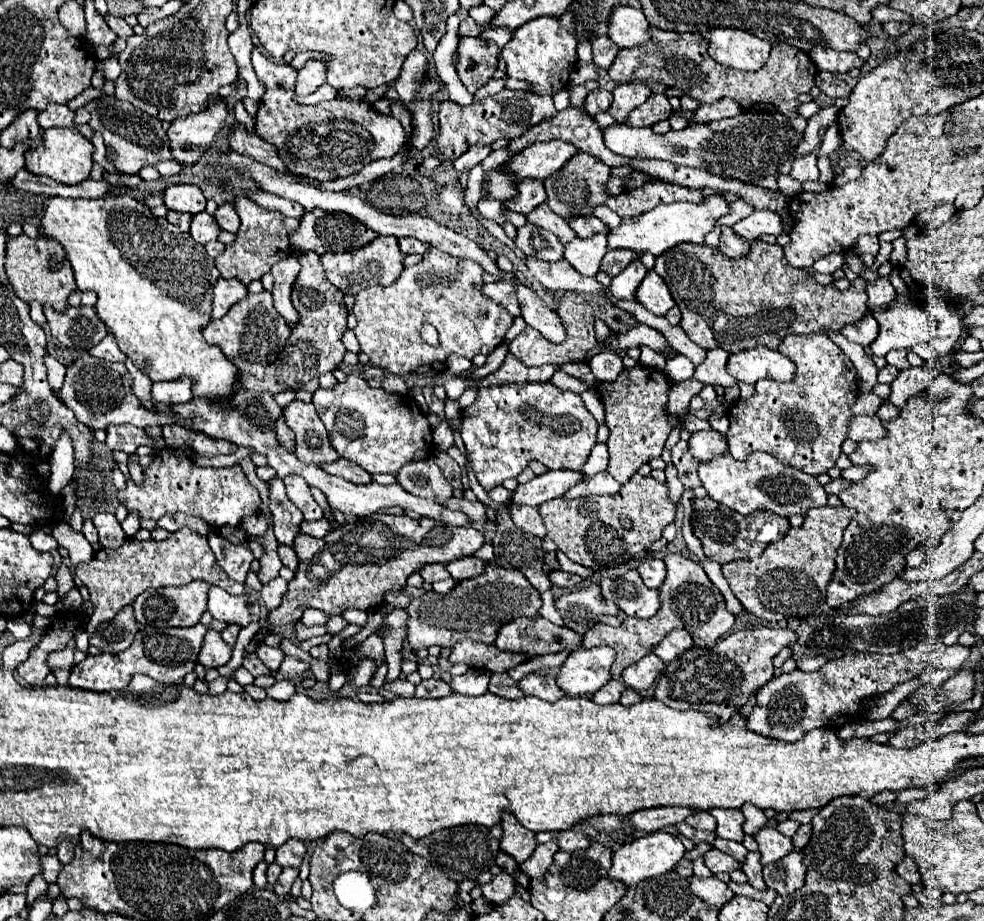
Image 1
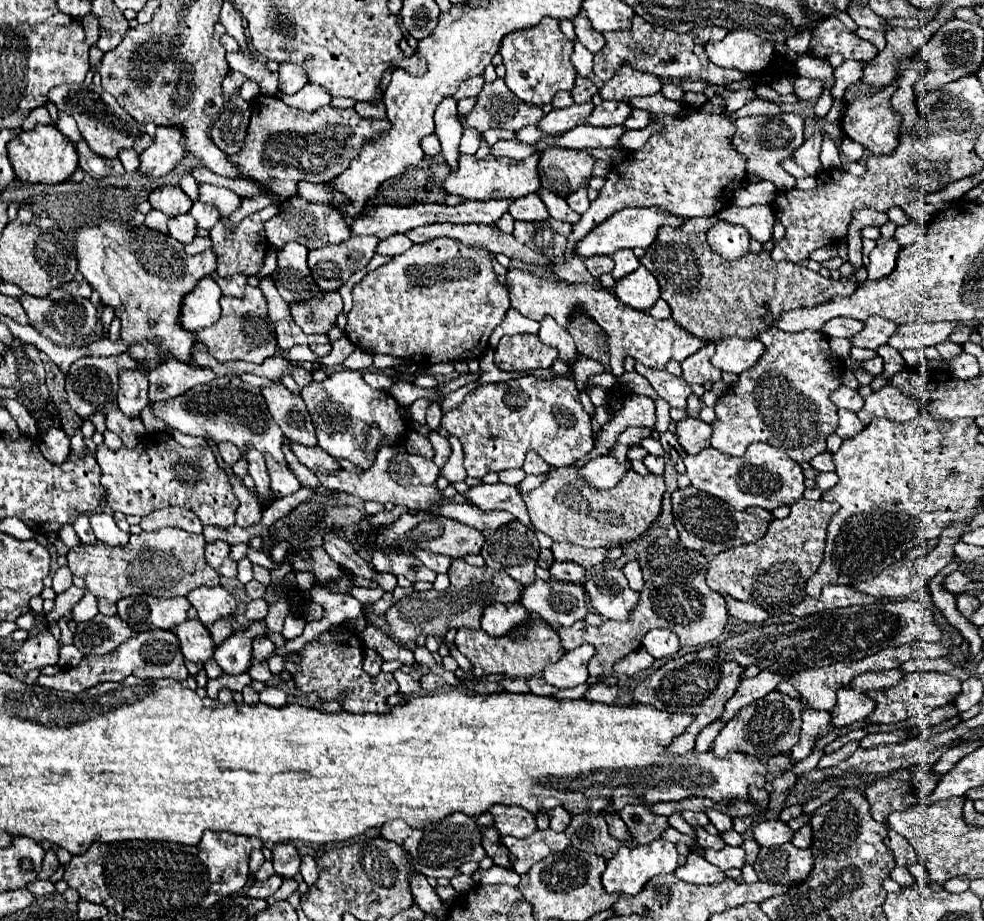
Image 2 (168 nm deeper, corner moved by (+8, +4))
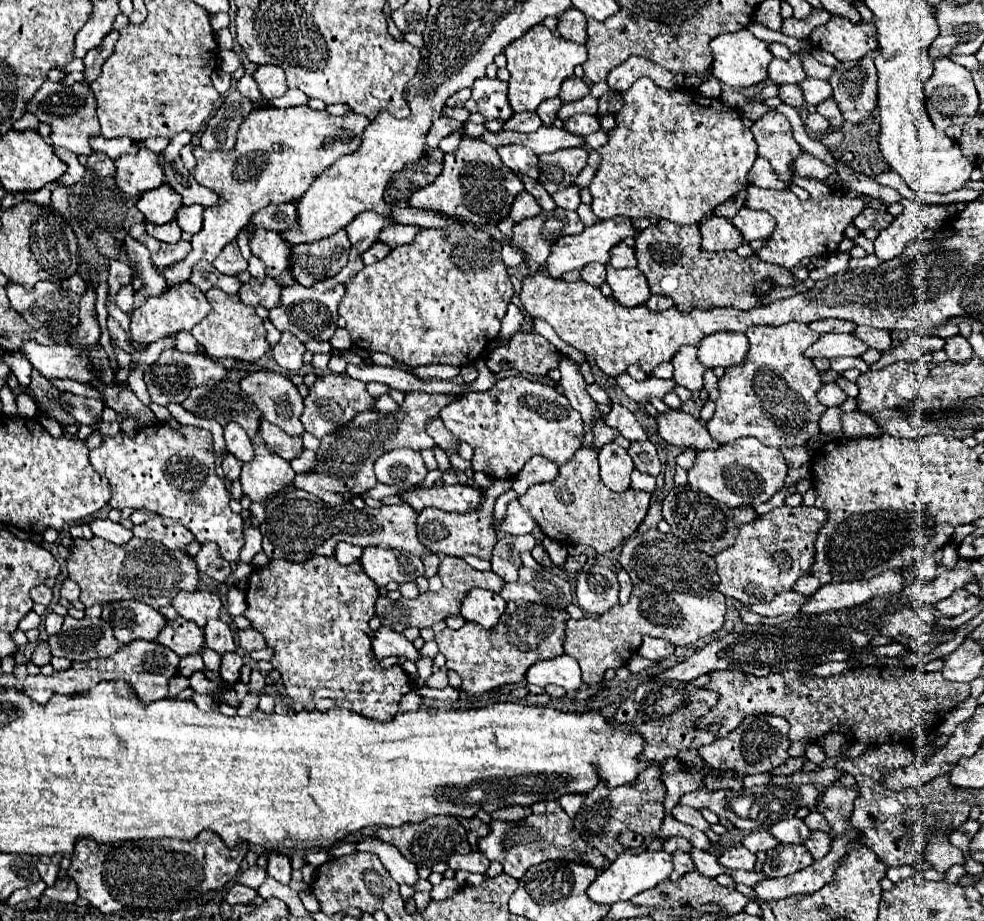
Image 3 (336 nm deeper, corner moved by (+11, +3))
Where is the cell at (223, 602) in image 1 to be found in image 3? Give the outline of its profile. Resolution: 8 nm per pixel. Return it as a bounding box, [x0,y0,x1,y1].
[171,591,223,629]

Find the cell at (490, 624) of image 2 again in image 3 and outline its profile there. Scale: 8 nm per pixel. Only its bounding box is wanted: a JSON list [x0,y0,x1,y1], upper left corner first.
[461,589,505,629]

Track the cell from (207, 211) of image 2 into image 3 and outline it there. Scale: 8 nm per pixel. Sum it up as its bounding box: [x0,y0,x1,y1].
[175,205,203,233]

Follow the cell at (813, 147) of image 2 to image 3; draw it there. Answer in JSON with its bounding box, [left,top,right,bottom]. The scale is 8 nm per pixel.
[805,113,829,137]

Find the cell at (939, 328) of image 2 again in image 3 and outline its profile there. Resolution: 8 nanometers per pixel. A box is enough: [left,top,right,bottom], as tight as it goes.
[853,327,893,351]

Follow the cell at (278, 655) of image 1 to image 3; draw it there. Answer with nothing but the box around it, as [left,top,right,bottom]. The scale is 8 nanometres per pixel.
[237,629,267,653]

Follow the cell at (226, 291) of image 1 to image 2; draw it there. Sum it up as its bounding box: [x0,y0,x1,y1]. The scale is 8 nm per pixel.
[180,276,220,332]

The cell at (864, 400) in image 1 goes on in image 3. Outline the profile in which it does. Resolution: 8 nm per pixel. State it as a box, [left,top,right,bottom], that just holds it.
[817,383,847,407]

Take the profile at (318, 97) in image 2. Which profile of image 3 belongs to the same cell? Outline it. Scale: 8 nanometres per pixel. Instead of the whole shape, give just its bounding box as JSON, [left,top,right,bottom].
[269,89,307,107]

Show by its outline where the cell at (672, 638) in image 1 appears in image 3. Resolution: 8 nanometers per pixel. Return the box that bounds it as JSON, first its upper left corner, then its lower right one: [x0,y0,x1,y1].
[637,637,675,659]

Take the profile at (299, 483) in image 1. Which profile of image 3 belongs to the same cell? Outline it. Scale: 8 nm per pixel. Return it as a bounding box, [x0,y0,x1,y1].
[241,445,295,501]

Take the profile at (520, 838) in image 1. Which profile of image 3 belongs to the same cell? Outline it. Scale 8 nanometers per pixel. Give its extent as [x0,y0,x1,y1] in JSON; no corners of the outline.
[491,805,529,821]

